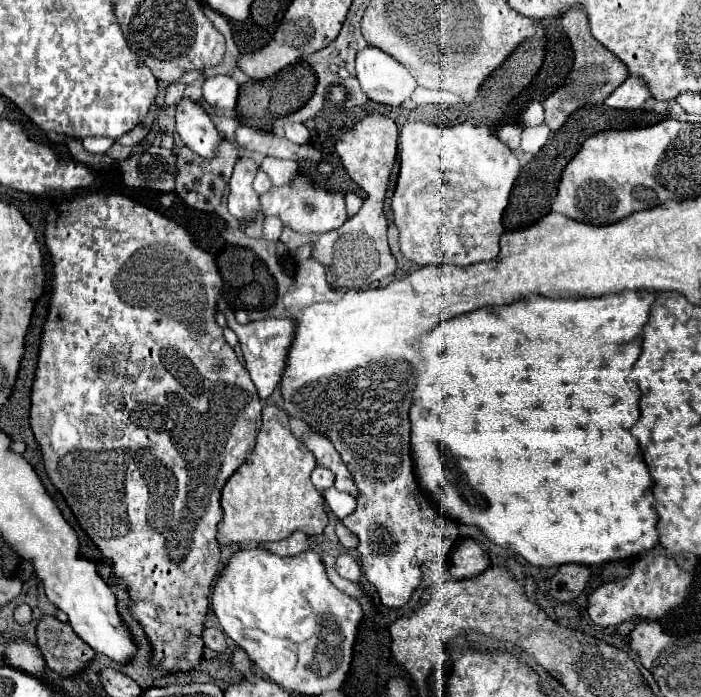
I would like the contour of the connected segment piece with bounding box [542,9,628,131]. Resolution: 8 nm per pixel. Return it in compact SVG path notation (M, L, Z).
M570 9L564 17L562 17L562 29L566 31L570 43L572 43L572 51L574 51L574 65L564 81L562 87L558 87L542 105L544 105L544 113L546 113L546 125L550 127L550 131L558 131L566 119L582 105L588 103L602 103L618 85L624 83L624 79L628 77L628 69L624 67L624 63L614 57L612 53L608 53L608 49L604 49L592 35L588 29L588 17L584 17L584 13L580 9Z

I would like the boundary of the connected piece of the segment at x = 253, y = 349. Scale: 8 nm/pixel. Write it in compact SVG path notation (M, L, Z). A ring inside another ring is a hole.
M288 317L286 319L262 319L262 321L254 321L254 323L246 323L246 325L232 321L232 323L228 323L228 327L238 335L242 355L244 355L244 365L252 377L252 383L258 389L260 399L266 401L280 381L282 367L284 367L286 353L288 353L288 345L292 341L294 327L292 327L290 319Z

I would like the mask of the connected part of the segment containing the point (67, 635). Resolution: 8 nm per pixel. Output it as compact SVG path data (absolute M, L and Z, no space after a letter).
M42 617L36 629L38 647L52 671L68 677L84 667L92 657L92 647L72 631L68 623L60 623L56 617Z

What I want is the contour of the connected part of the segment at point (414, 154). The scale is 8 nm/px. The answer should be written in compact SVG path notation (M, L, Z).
M406 123L400 129L400 149L402 149L402 163L400 163L400 175L398 175L398 185L394 189L394 197L392 197L392 211L394 211L394 223L400 231L400 251L406 259L426 267L426 265L474 265L480 261L492 261L498 257L500 247L500 235L504 233L504 225L502 225L502 215L504 209L510 201L510 191L522 171L520 161L516 159L516 155L486 127L486 125L472 125L472 123L458 123L454 127L440 127L434 123Z

